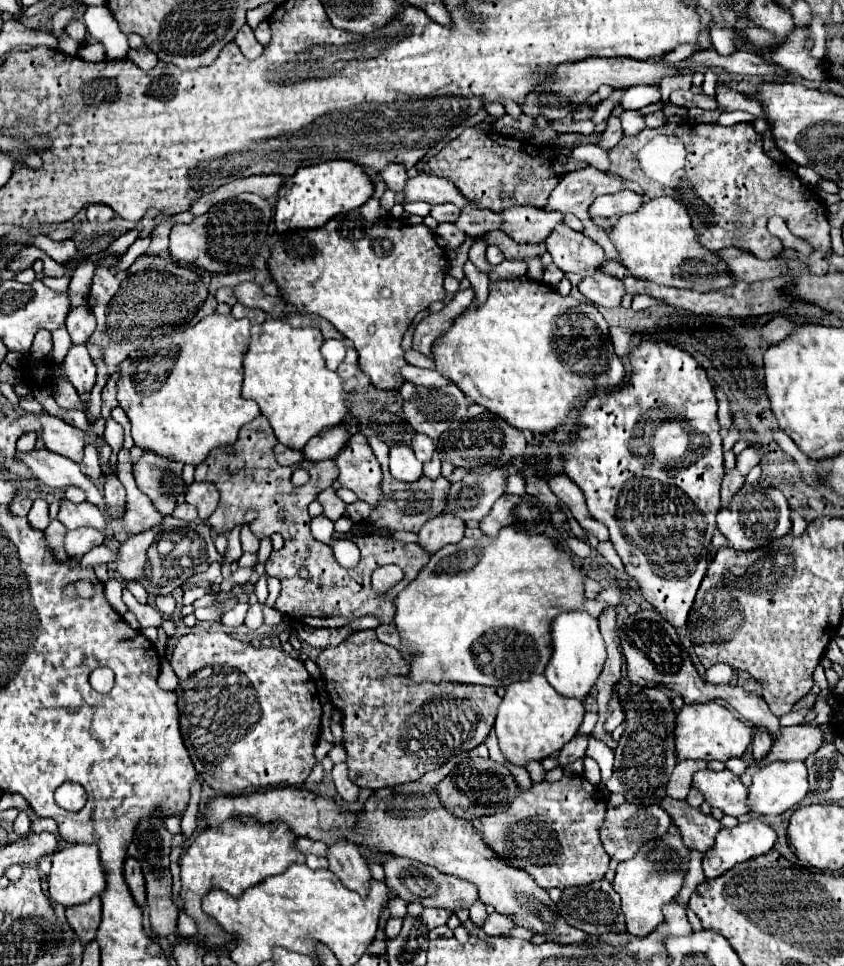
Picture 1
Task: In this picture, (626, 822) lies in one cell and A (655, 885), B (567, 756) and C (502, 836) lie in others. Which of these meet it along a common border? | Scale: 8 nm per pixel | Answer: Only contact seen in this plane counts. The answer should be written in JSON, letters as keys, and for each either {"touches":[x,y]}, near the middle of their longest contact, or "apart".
{"A":{"touches":[641,845]},"B":"apart","C":{"touches":[599,834]}}

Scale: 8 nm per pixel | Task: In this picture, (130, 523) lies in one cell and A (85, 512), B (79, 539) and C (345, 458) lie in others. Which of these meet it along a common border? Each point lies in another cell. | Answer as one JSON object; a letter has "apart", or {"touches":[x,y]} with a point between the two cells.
{"A":"apart","B":"apart","C":"apart"}

